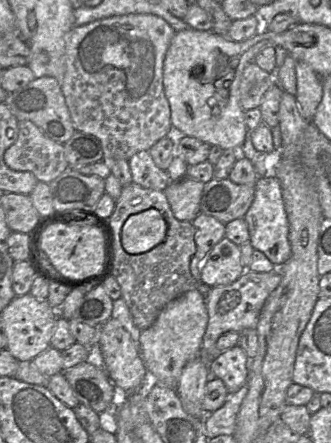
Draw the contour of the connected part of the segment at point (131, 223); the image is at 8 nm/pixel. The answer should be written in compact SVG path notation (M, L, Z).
M155 208L130 215L121 232L121 243L129 254L150 251L165 240L167 223L161 212Z

